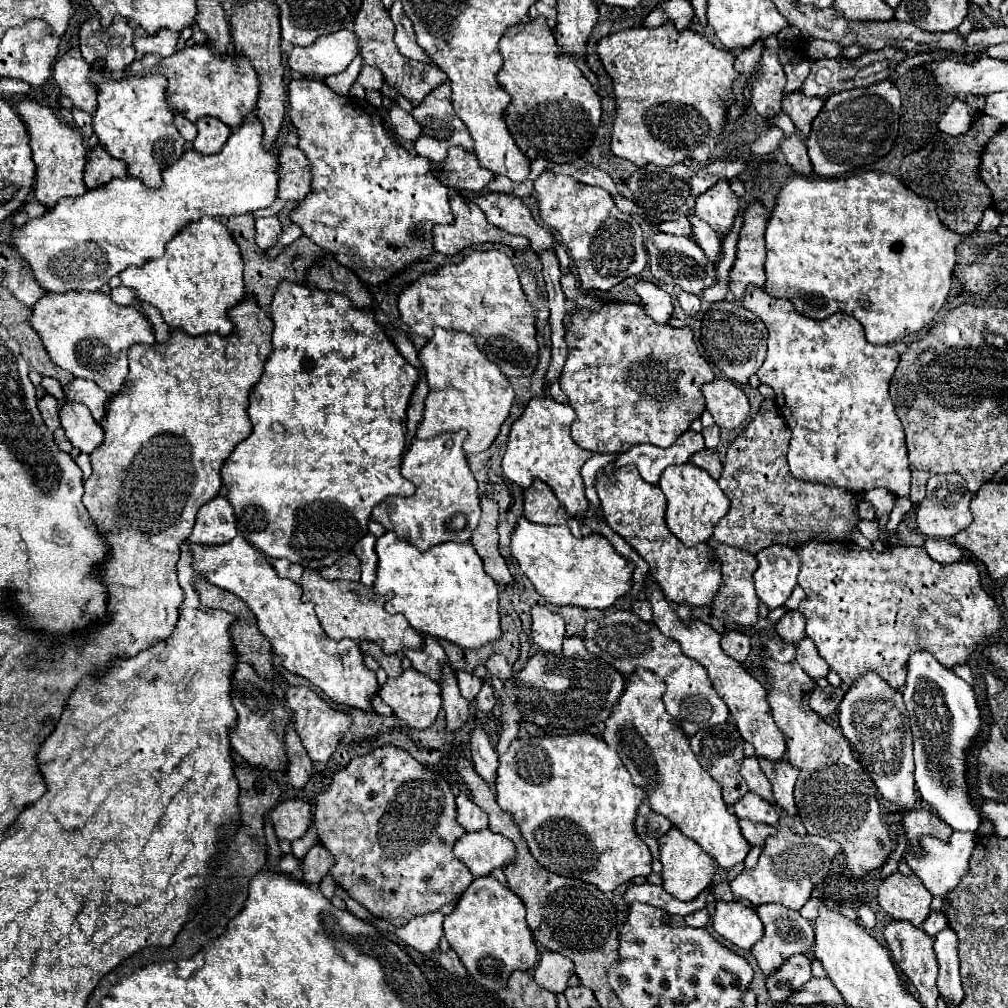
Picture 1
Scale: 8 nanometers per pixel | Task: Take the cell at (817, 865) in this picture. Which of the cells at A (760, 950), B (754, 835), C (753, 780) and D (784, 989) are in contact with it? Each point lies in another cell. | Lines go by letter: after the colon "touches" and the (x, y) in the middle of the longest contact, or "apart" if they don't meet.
A: touches (779, 904)
B: touches (770, 836)
C: apart
D: apart

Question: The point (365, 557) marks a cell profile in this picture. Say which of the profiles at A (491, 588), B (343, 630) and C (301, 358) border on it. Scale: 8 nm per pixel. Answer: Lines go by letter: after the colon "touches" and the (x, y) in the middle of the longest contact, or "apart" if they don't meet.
A: touches (377, 561)
B: touches (365, 584)
C: touches (358, 540)

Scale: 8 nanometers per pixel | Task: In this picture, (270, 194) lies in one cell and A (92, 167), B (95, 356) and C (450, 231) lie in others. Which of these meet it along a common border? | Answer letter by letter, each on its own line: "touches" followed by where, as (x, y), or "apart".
A: touches (108, 182)
B: touches (73, 290)
C: apart

